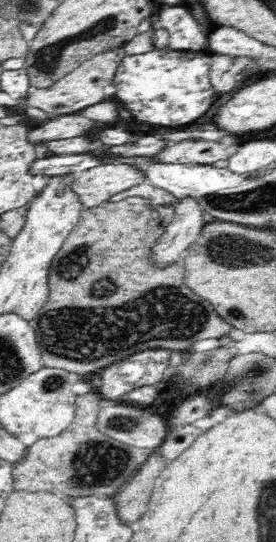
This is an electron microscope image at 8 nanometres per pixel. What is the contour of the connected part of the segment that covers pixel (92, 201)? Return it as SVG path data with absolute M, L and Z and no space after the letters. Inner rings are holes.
M127 163L100 164L75 174L71 189L85 209L109 201L112 196L145 181L145 173Z

